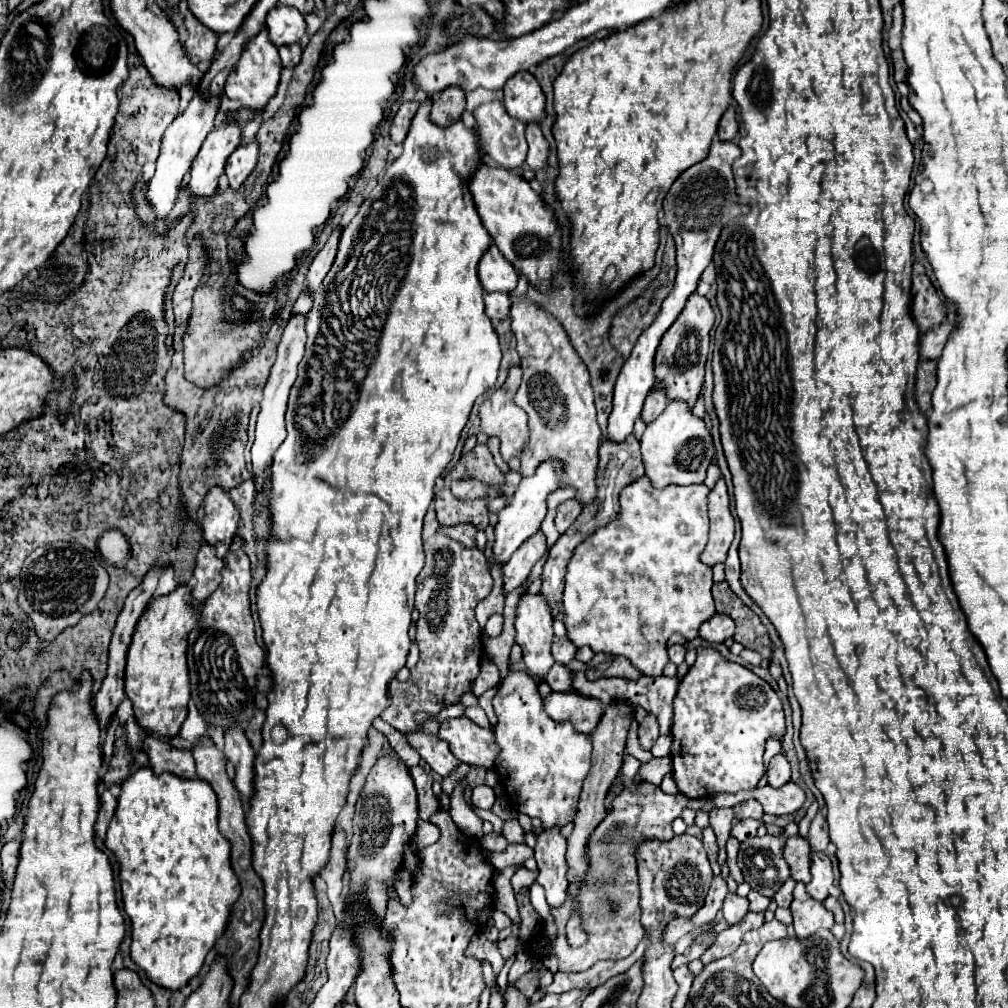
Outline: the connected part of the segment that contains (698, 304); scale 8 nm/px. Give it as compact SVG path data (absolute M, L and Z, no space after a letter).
M692 294L676 322L668 328L668 334L660 340L660 348L656 350L654 370L656 370L656 384L660 390L666 392L668 400L682 400L692 408L700 396L700 388L704 382L704 364L708 356L710 344L710 330L714 326L714 310L704 296Z

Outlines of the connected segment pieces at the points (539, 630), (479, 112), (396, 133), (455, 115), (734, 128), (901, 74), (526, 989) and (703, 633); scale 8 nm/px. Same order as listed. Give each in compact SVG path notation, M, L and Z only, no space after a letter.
M524 594L516 610L516 642L522 646L524 664L532 676L544 678L548 668L552 668L554 658L550 654L552 632L552 612L546 598L538 594Z
M500 100L478 106L472 116L476 118L476 132L480 134L480 146L502 168L520 168L526 160L524 124L510 118Z
M412 100L412 102L404 102L400 106L400 110L396 112L394 120L392 120L392 126L390 126L390 138L396 142L396 144L402 144L406 134L408 134L408 128L410 128L410 122L418 110L420 102L418 100Z
M450 86L444 92L434 96L430 120L436 126L450 126L452 122L460 120L466 110L466 94L458 86Z
M728 108L720 120L718 126L718 138L720 140L734 140L738 134L738 120L736 120L736 108Z
M894 50L892 54L892 66L894 66L894 80L900 82L906 78L906 62L904 62L904 54L902 50Z
M528 972L524 976L520 976L518 980L512 982L514 988L518 988L524 996L532 996L536 992L536 986L538 986L538 972Z
M716 614L714 618L710 618L708 622L704 622L700 626L700 638L714 644L714 642L724 642L728 638L732 638L736 626L734 620L724 616L724 614Z

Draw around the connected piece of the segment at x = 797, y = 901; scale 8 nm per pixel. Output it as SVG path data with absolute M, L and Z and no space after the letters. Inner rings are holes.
M802 882L794 886L794 900L790 904L790 912L794 916L794 928L800 940L808 938L820 928L830 930L834 926L832 912L826 910L822 902L816 902L814 898L810 898Z

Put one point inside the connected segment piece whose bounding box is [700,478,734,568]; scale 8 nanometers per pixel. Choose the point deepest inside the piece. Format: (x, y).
(721, 522)

